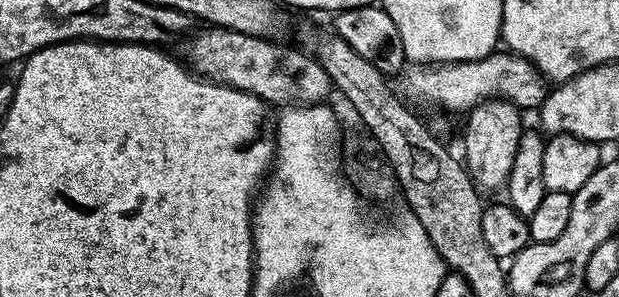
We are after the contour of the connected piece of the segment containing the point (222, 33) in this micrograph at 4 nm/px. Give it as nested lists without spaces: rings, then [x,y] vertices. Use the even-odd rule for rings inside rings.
[[[208,26],[190,34],[180,44],[180,58],[186,67],[211,83],[234,87],[259,97],[270,105],[290,107],[315,107],[326,102],[331,92],[329,74],[304,50],[296,46],[284,47],[273,39],[251,37],[247,33],[232,31],[226,27]],[[186,42],[186,43],[185,43]],[[185,43],[185,44],[184,44]],[[297,50],[297,51],[296,51]]]

